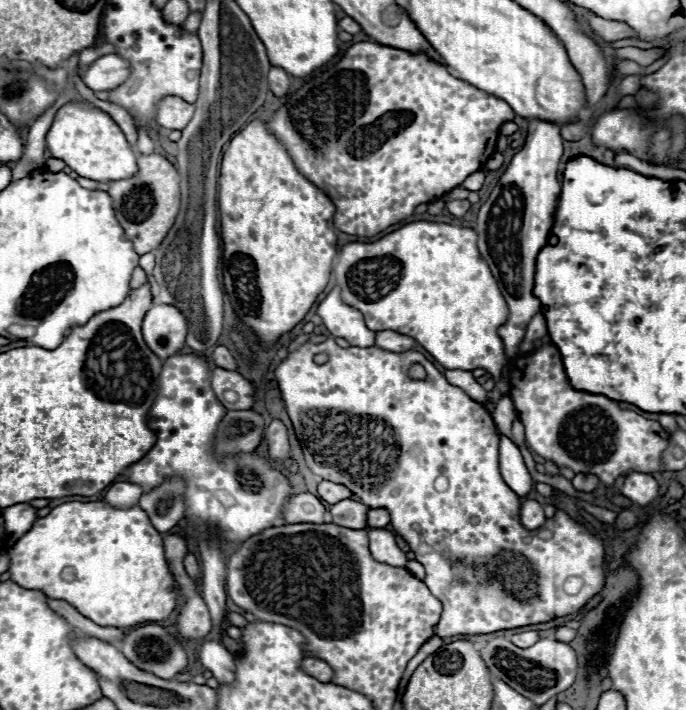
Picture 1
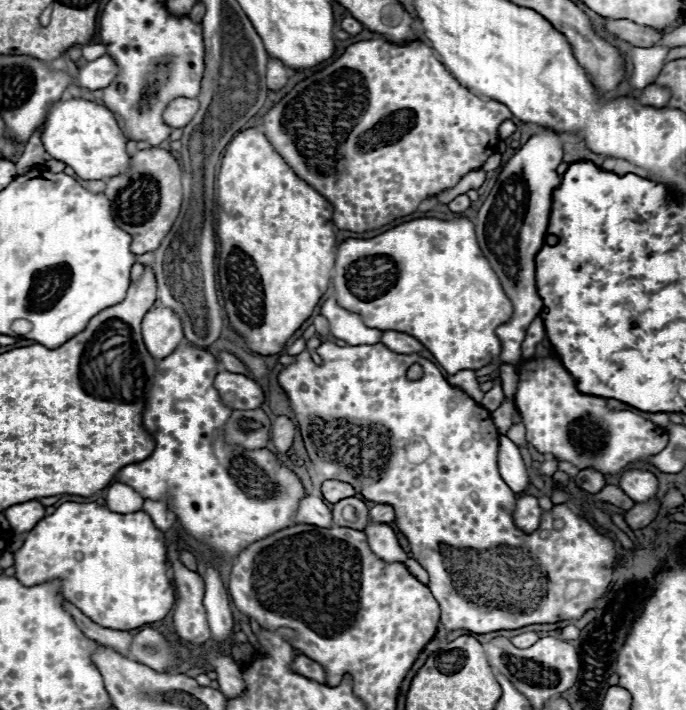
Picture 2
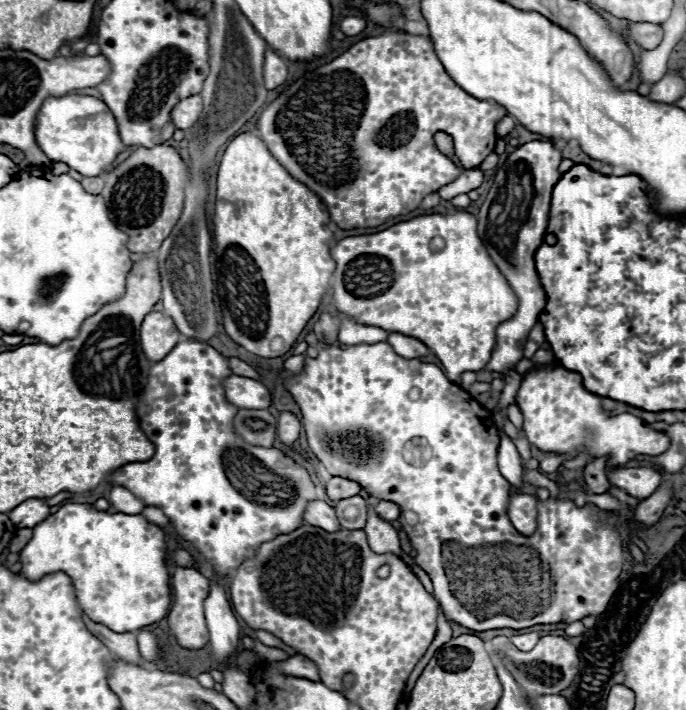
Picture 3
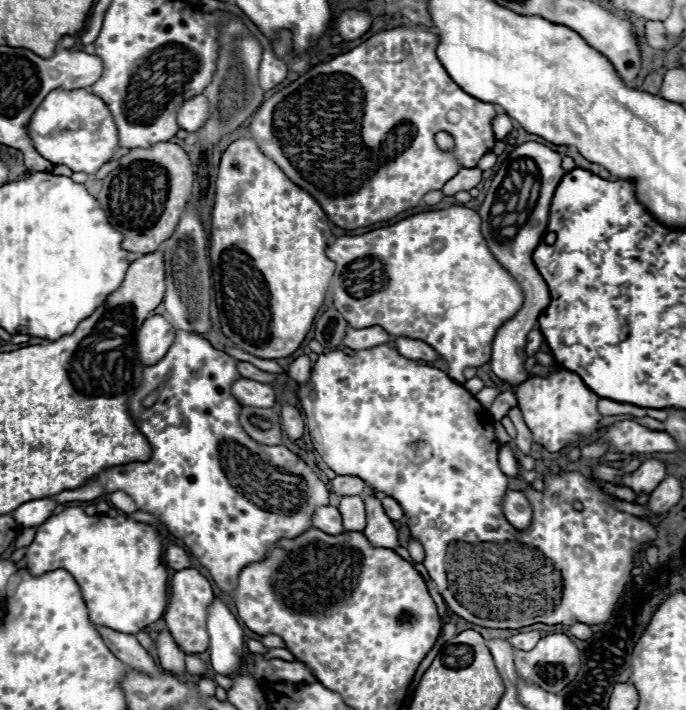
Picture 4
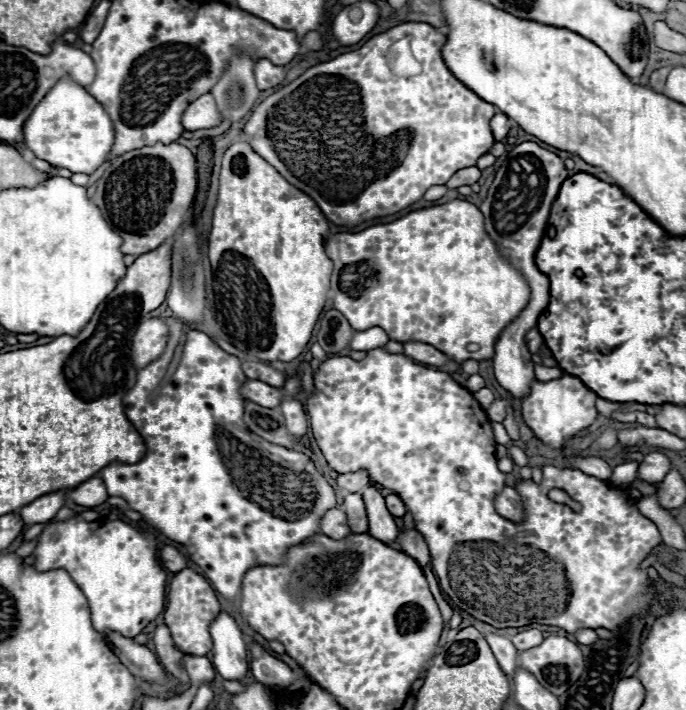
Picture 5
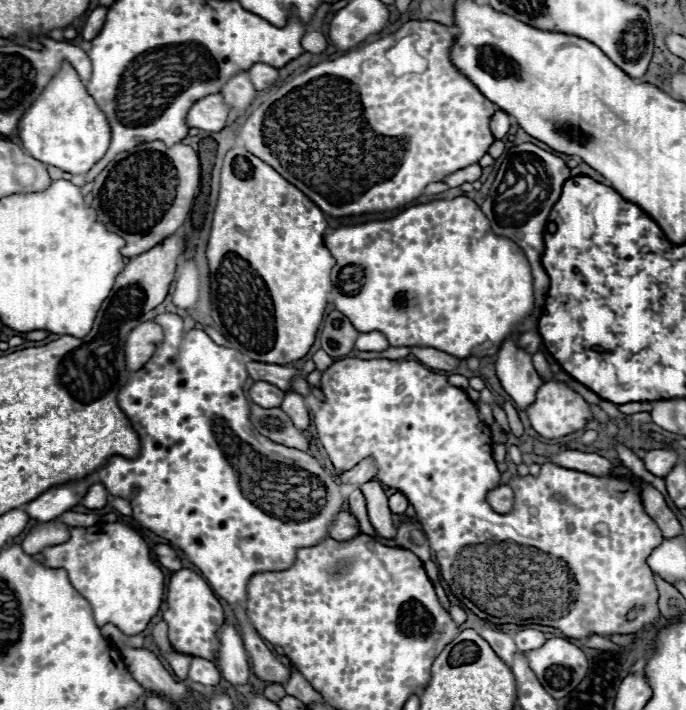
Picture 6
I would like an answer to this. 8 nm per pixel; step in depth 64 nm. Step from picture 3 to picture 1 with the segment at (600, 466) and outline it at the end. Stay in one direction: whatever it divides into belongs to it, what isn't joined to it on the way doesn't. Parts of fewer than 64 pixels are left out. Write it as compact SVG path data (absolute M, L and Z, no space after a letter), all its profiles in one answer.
M576 474L574 480L572 480L572 486L574 486L574 490L578 490L578 492L592 492L592 490L596 490L596 486L598 486L598 478L596 478L596 476Z

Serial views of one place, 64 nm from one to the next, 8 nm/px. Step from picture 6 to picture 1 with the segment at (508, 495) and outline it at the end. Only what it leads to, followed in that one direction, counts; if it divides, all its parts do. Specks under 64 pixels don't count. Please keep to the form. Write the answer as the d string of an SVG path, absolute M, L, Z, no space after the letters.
M524 500L522 502L522 512L520 512L520 522L528 530L536 530L546 522L544 508L536 500Z

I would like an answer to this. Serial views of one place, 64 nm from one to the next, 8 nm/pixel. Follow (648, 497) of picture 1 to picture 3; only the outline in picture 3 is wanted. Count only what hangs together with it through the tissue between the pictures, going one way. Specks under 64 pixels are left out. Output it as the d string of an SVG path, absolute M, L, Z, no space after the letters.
M620 468L610 470L608 478L614 486L626 490L630 496L644 500L660 486L660 472L654 468Z

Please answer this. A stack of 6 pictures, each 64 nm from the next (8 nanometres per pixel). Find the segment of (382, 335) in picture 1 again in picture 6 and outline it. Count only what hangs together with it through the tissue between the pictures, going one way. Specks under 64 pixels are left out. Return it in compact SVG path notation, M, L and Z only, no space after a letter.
M414 346L410 348L410 352L424 364L424 366L430 366L434 370L444 370L444 372L452 372L454 366L460 362L458 358L446 354L446 352L440 352L436 348L430 348L430 346Z

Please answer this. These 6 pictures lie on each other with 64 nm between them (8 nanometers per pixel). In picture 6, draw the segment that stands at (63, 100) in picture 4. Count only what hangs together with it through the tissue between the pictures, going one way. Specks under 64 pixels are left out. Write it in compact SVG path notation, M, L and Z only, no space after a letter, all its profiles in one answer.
M62 64L62 70L50 80L38 100L26 110L18 124L22 146L40 162L56 166L70 174L86 174L110 146L110 124L94 98L86 92L76 70Z

